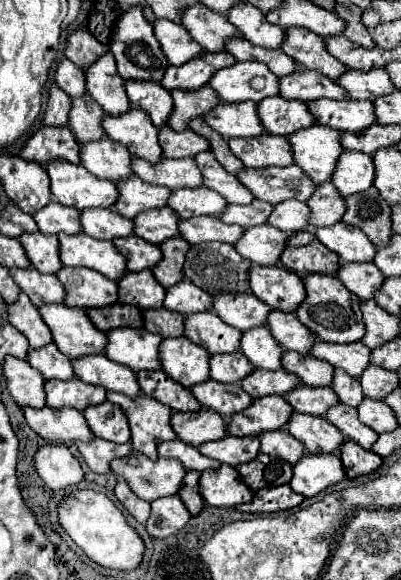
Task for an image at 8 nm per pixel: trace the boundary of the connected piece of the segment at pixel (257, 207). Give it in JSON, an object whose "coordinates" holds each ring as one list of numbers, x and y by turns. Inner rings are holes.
{"coordinates":[[255,199,251,205,229,205,221,213,223,223,237,223,245,229,255,227,255,225,265,225,273,213,273,205]]}

